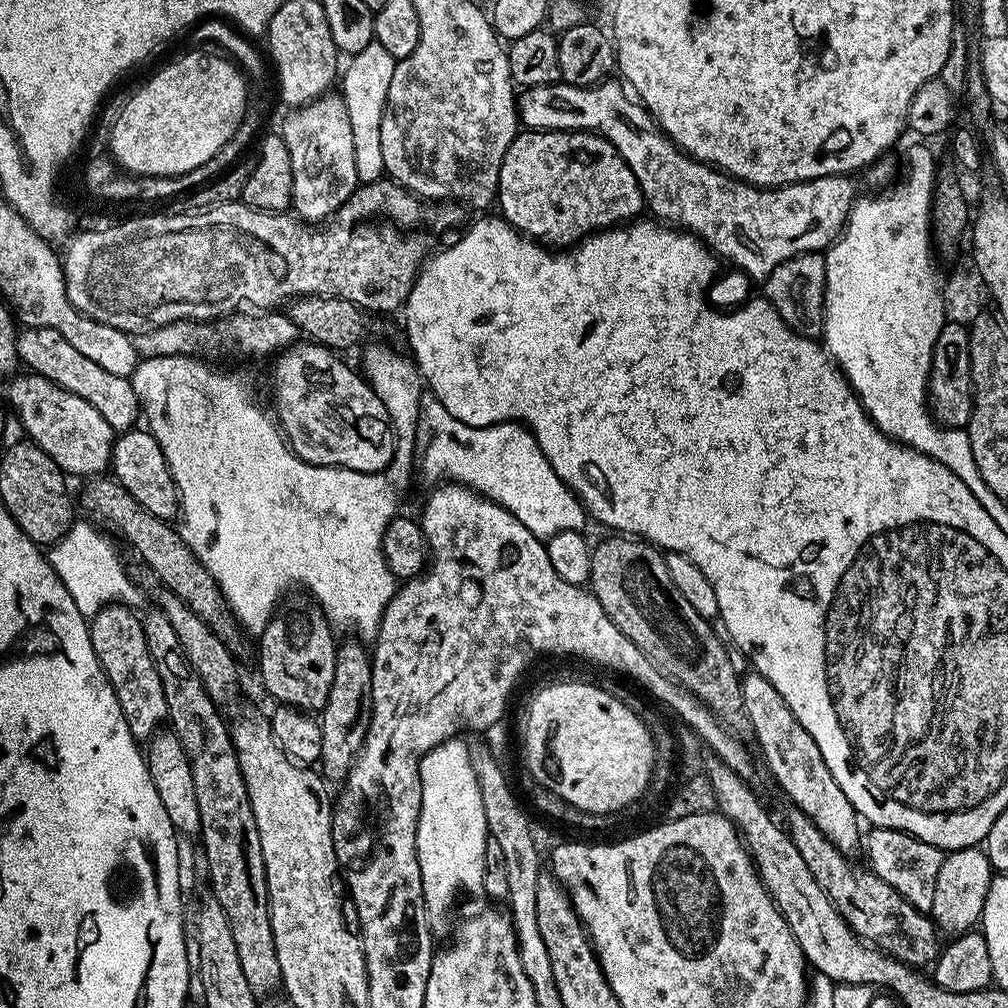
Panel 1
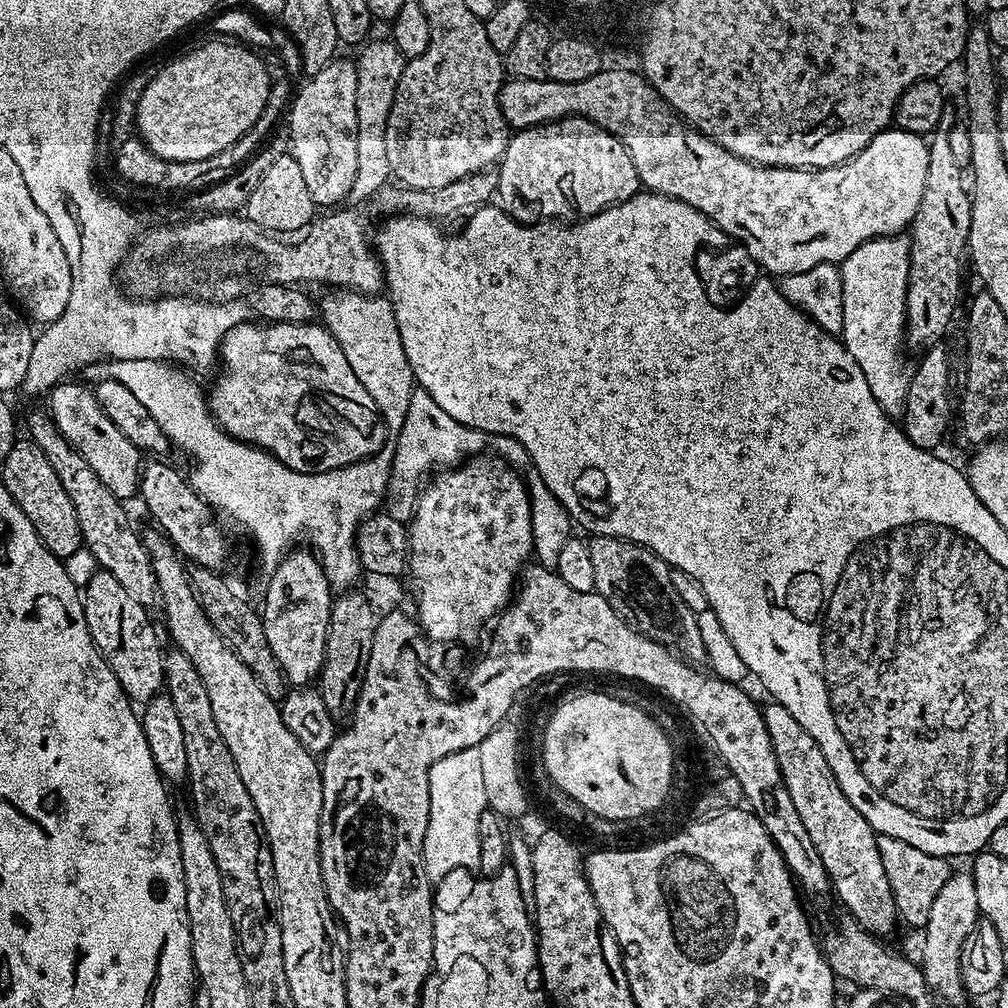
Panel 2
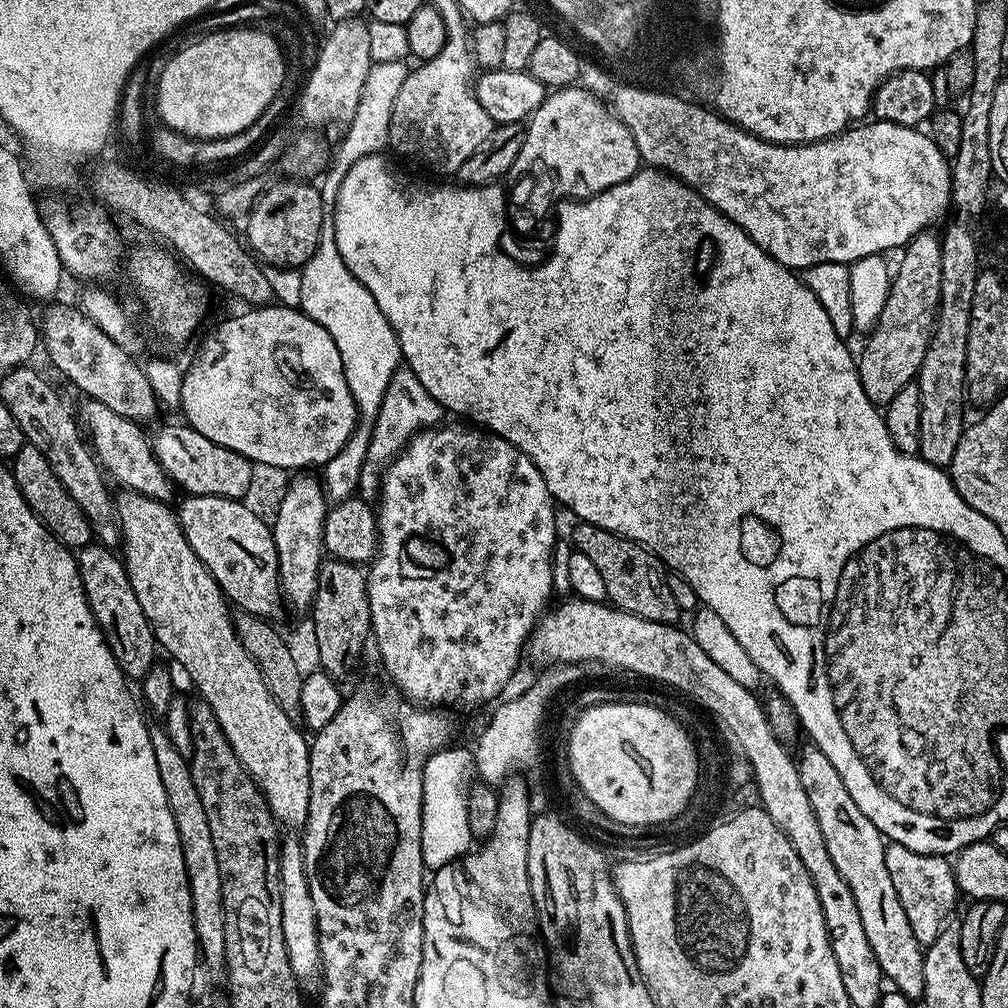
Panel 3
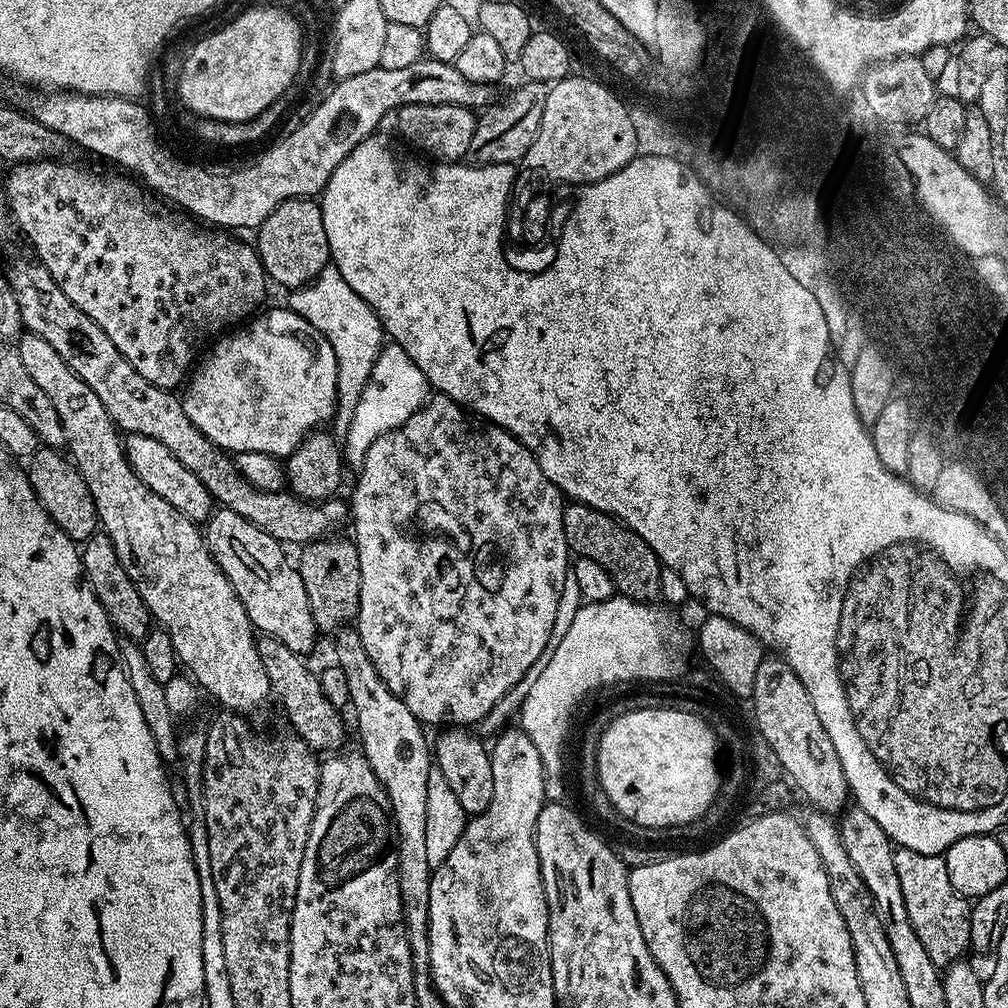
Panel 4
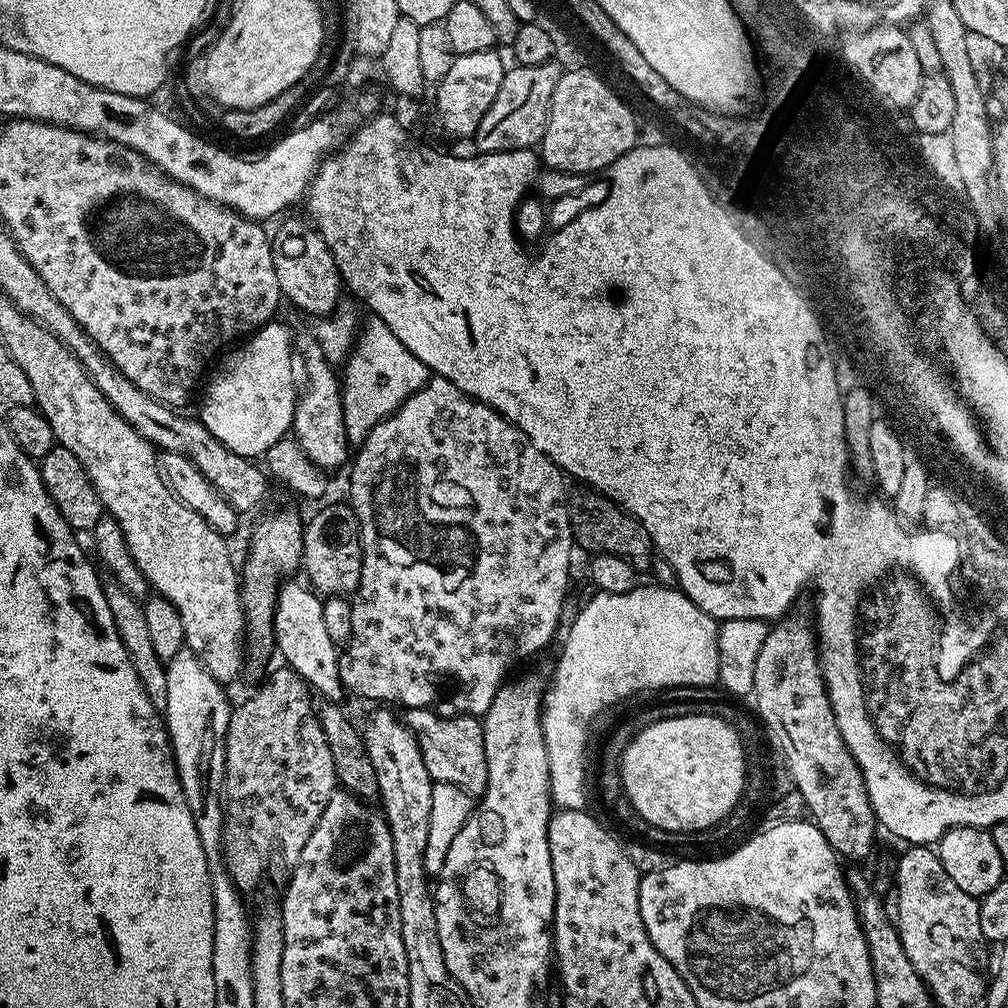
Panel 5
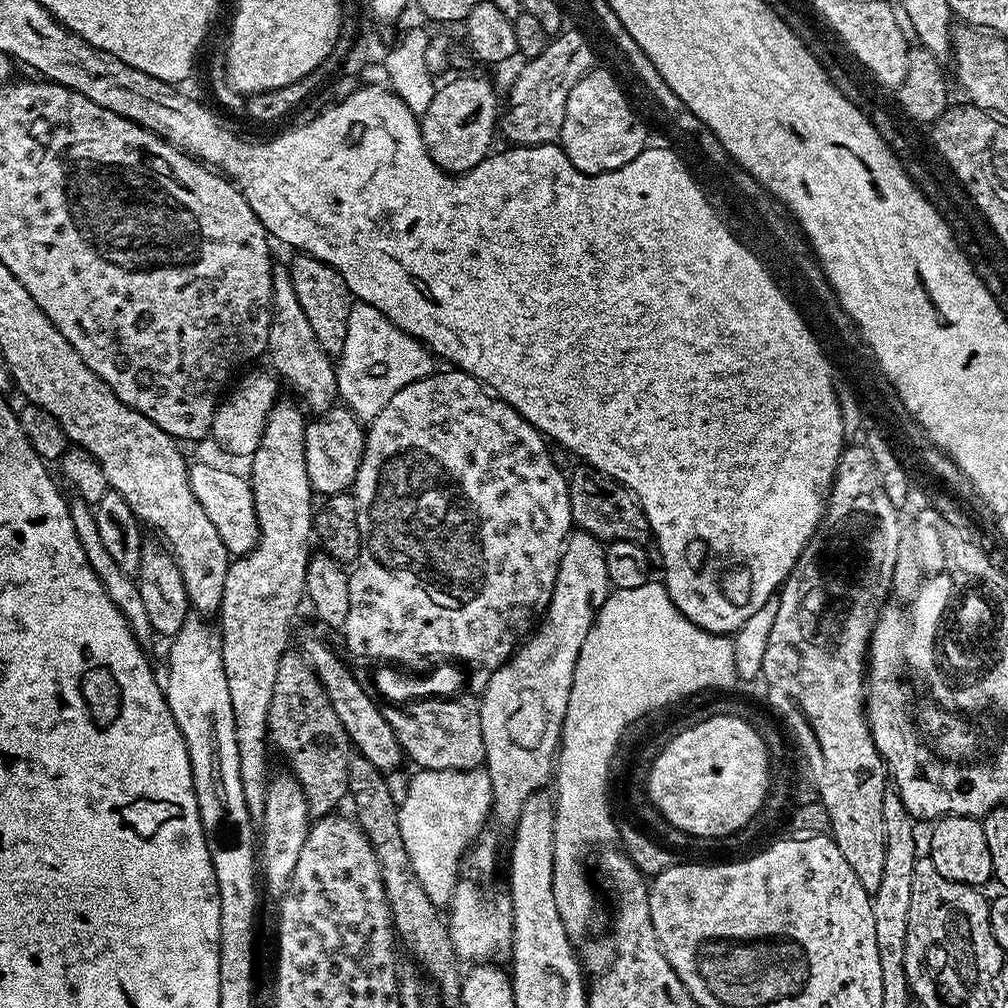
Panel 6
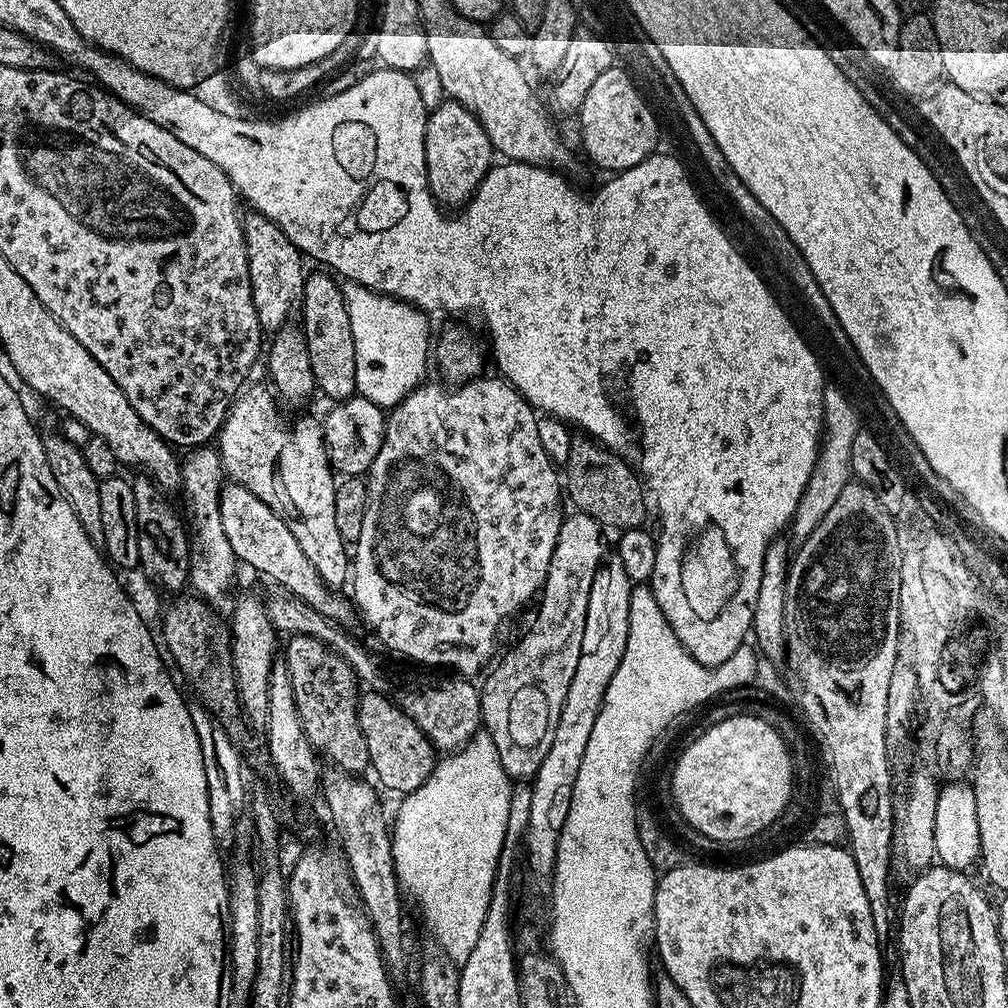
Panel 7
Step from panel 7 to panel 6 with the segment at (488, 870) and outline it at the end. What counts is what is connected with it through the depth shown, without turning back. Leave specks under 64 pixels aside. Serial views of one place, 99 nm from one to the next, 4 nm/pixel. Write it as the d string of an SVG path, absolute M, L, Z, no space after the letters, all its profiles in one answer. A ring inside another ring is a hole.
M480 768L426 769L416 774L408 784L404 800L402 796L399 801L402 840L430 902L444 906L454 894L468 849L476 843L484 823L492 816L492 787L487 771Z

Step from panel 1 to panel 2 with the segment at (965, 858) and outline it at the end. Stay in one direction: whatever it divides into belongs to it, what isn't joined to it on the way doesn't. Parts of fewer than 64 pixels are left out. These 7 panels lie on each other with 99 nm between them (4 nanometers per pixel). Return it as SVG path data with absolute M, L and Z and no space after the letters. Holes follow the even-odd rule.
M953 871L942 886L942 890L938 890L938 898L934 898L930 918L922 929L924 945L920 948L921 957L919 956L929 989L939 999L941 996L948 1004L960 1004L964 998L966 999L964 982L960 973L963 942L981 916L971 871Z

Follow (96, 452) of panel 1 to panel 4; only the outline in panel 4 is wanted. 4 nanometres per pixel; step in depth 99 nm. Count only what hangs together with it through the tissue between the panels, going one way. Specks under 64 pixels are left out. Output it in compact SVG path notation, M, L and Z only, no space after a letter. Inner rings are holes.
M129 432L123 437L122 443L134 474L138 474L138 478L142 478L142 482L150 486L154 494L158 494L158 498L166 498L166 502L170 502L170 506L174 506L178 514L190 518L198 526L207 524L208 517L214 511L214 501L206 486L202 486L202 478L198 478L194 470L186 470L186 466L182 466L182 462L178 462L178 458L174 458L174 454L166 450L166 446L162 446L162 442L146 438L146 434Z

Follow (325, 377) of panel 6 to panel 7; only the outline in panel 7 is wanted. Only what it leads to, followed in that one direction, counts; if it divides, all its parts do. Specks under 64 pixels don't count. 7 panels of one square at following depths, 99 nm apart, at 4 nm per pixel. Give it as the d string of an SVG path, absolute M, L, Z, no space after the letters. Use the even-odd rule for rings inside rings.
M252 210L243 217L242 223L250 270L250 290L254 298L254 310L258 310L260 331L264 334L274 334L282 325L289 323L291 316L288 315L294 312L304 292L306 260L294 246L294 242L290 242L290 238L282 234L279 226L270 222L270 218Z

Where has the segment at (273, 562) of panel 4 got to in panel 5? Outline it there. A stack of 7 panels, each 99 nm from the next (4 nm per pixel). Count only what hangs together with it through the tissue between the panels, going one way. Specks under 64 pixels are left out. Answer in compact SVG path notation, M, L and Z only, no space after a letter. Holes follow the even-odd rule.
M289 579L281 583L280 593L276 596L276 613L274 614L275 651L285 665L304 679L304 683L317 697L328 702L343 701L346 689L340 682L338 645L330 642L330 634L322 619L324 600L307 583Z

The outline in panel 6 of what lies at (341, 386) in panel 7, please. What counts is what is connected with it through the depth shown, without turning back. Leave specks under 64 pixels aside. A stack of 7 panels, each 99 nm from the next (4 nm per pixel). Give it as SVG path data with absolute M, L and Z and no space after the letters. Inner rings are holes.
M303 254L293 257L288 273L294 282L294 294L298 294L302 314L306 314L306 322L310 322L314 338L318 338L318 346L322 346L322 350L328 352L330 357L339 357L342 346L346 346L346 326L350 322L353 294L346 286L344 276L326 262Z

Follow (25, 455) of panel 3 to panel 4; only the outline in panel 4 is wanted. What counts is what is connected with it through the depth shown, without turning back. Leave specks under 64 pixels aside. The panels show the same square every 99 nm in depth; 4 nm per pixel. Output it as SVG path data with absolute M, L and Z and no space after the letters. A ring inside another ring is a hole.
M41 446L26 460L28 481L46 514L70 539L83 542L98 530L96 503L82 474L63 451Z

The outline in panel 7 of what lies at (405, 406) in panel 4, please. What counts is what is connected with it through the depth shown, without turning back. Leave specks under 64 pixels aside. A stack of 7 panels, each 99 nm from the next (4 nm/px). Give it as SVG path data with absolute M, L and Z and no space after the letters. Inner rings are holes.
M348 282L343 289L350 314L350 330L354 330L357 393L379 408L391 410L427 377L424 375L428 372L428 364L430 368L429 313L394 296L371 292L361 284Z

